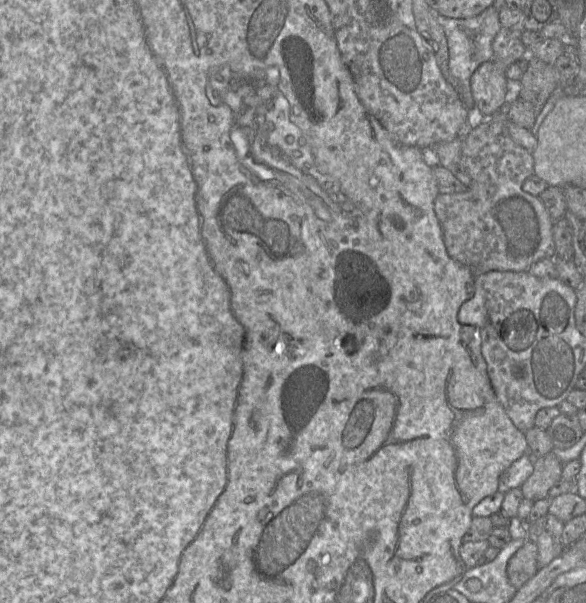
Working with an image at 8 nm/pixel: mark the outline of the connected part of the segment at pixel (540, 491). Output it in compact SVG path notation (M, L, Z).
M553 452L534 459L534 470L521 486L524 498L533 502L547 498L550 488L562 477L562 466Z

